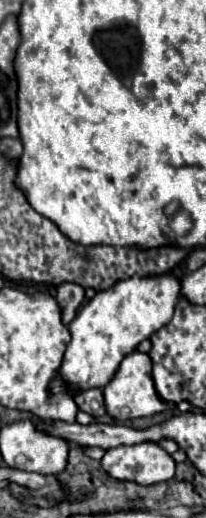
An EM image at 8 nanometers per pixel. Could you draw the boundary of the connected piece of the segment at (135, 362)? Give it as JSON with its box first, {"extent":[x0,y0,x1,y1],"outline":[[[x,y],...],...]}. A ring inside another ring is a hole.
{"extent":[103,351,169,421],"outline":[[[133,351],[133,353],[123,357],[115,377],[103,387],[103,395],[105,395],[107,413],[117,421],[127,421],[127,419],[137,419],[137,417],[151,417],[151,415],[161,413],[169,407],[163,401],[157,401],[153,377],[151,377],[151,359],[149,359],[147,353],[139,353],[139,351]]]}

